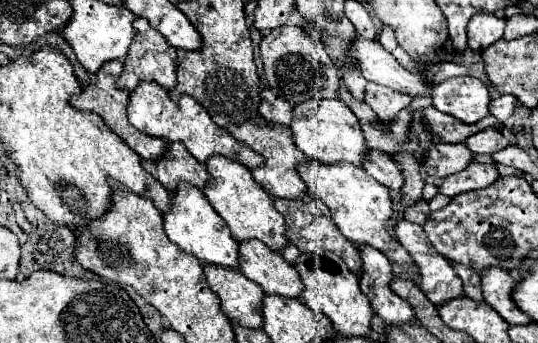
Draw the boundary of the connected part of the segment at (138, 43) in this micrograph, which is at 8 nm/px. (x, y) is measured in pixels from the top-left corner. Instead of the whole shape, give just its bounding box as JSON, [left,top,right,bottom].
[118,18,176,90]

